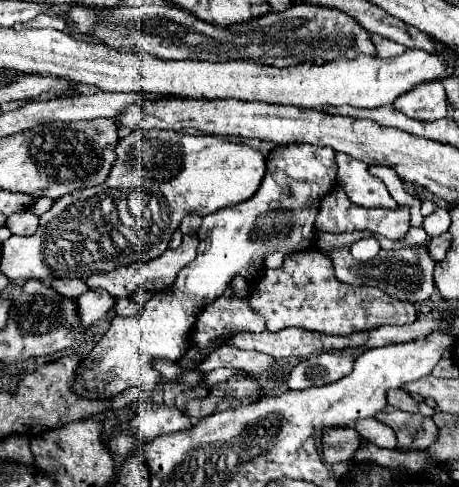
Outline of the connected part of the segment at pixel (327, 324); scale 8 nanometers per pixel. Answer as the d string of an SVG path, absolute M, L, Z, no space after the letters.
M317 249L293 253L277 271L265 269L263 277L255 283L249 305L265 319L269 333L299 327L327 335L351 335L355 331L377 329L381 325L407 325L417 319L411 303L397 301L377 287L339 281L331 269L331 259Z

